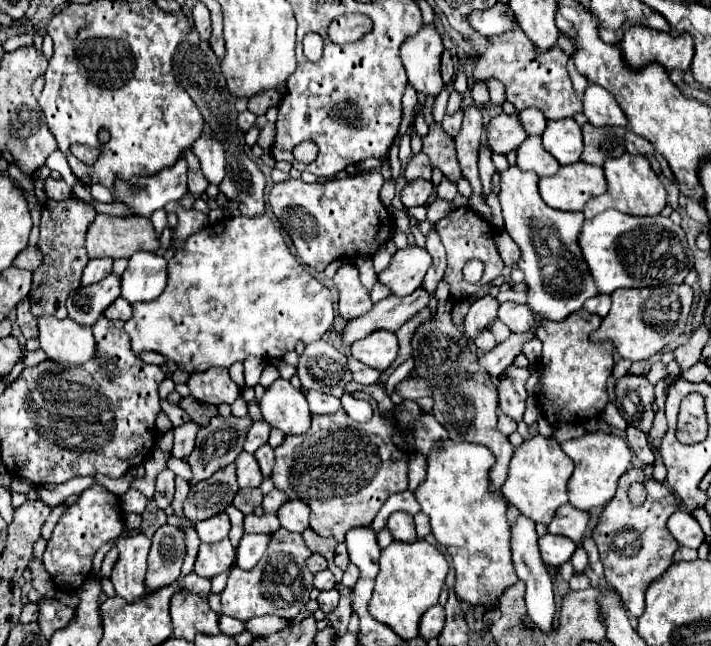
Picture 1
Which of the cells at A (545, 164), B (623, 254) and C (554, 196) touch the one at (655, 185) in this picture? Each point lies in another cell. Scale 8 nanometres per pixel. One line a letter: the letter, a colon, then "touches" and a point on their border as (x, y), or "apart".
A: apart
B: touches (623, 213)
C: touches (599, 194)

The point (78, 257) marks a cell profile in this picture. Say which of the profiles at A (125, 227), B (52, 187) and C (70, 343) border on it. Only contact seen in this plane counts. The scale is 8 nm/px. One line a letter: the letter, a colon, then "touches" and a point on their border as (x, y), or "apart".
A: touches (86, 235)
B: touches (57, 200)
C: touches (53, 317)

